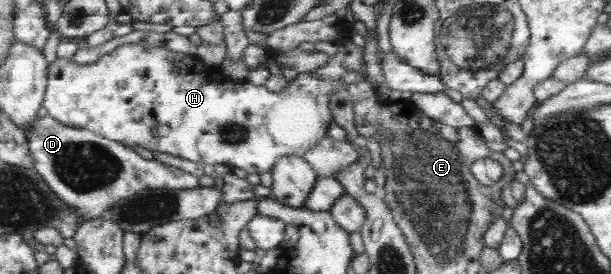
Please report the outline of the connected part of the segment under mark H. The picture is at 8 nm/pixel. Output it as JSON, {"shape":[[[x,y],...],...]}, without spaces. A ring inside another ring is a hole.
{"shape":[[[138,44],[120,46],[112,53],[107,53],[98,61],[88,65],[77,64],[75,59],[62,60],[57,58],[49,65],[49,82],[43,107],[46,108],[51,117],[58,119],[64,125],[93,130],[102,137],[121,142],[130,148],[140,146],[150,152],[167,153],[194,163],[223,164],[231,168],[245,170],[248,174],[261,175],[266,171],[272,172],[277,167],[277,161],[282,157],[304,157],[310,149],[316,149],[321,143],[330,141],[330,127],[336,121],[332,110],[330,110],[330,96],[338,91],[338,85],[340,85],[338,79],[325,79],[325,77],[319,77],[315,71],[307,71],[306,73],[298,73],[284,91],[271,91],[264,85],[254,85],[248,77],[237,81],[230,79],[230,77],[224,77],[224,75],[208,75],[206,64],[203,63],[202,67],[204,69],[196,67],[192,71],[192,55],[172,51],[165,47]]]}

